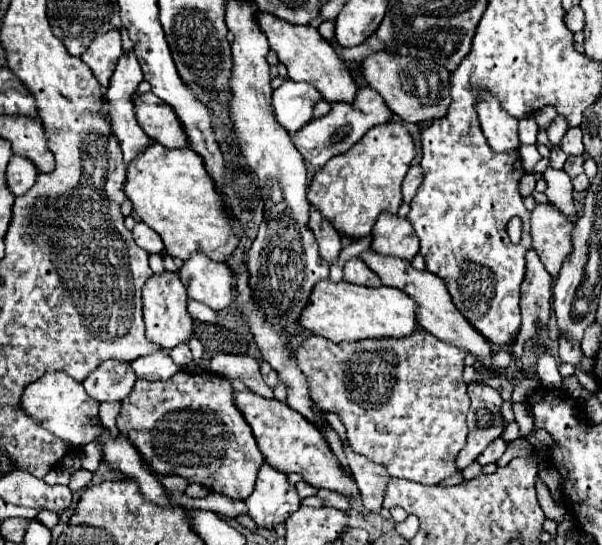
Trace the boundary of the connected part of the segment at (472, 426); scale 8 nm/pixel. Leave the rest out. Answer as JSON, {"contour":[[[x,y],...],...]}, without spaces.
{"contour":[[[480,382],[468,384],[470,410],[468,410],[468,440],[466,448],[458,454],[458,470],[466,468],[476,460],[476,456],[504,432],[504,416],[500,412],[502,396],[496,388]]]}

